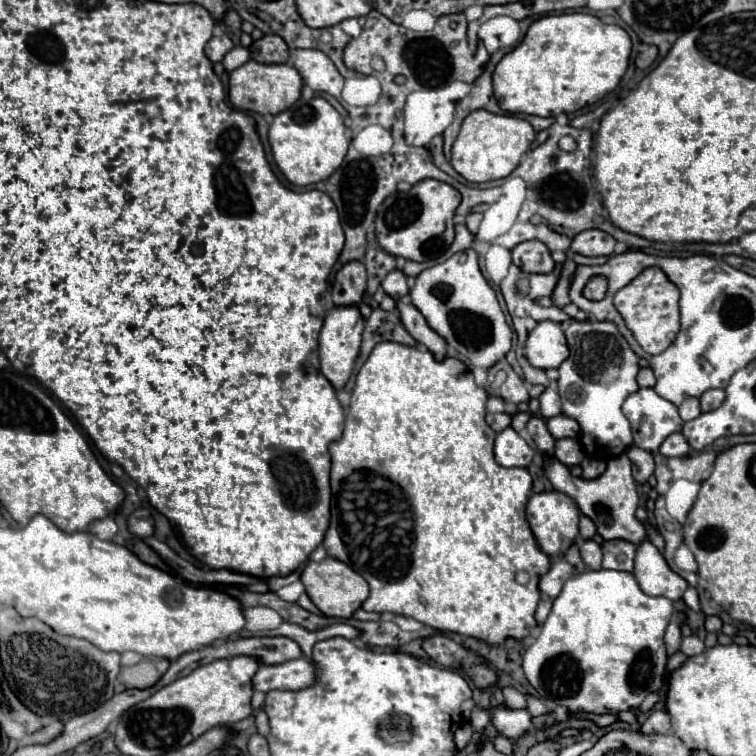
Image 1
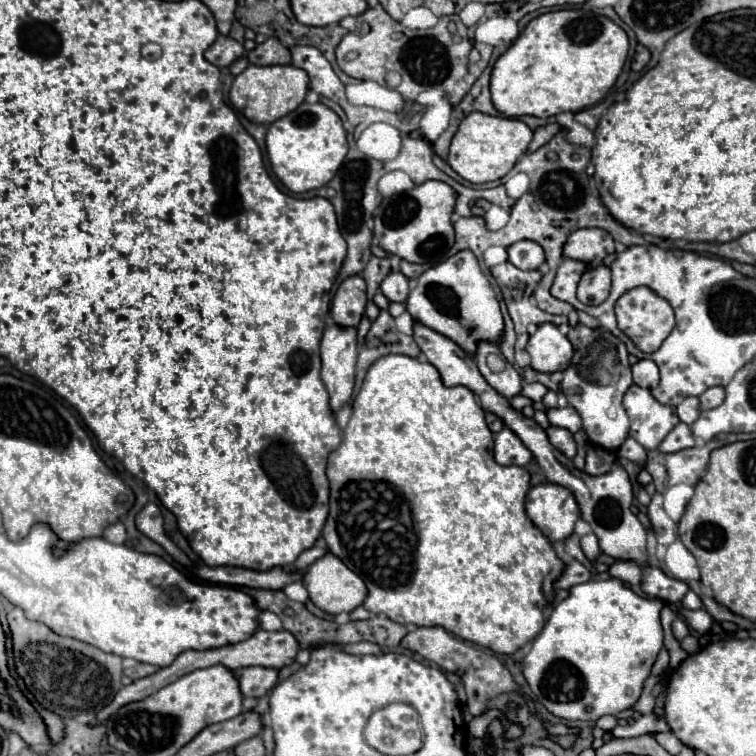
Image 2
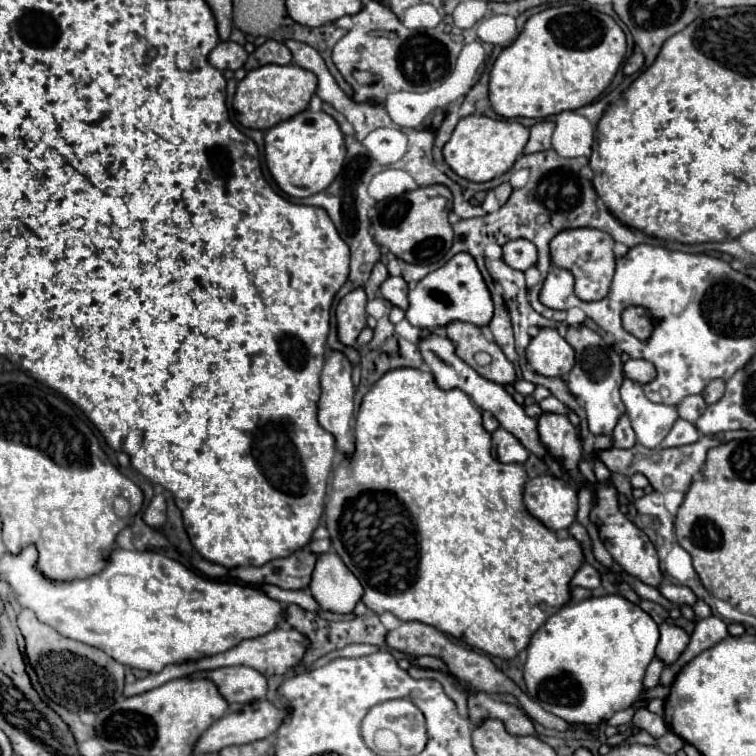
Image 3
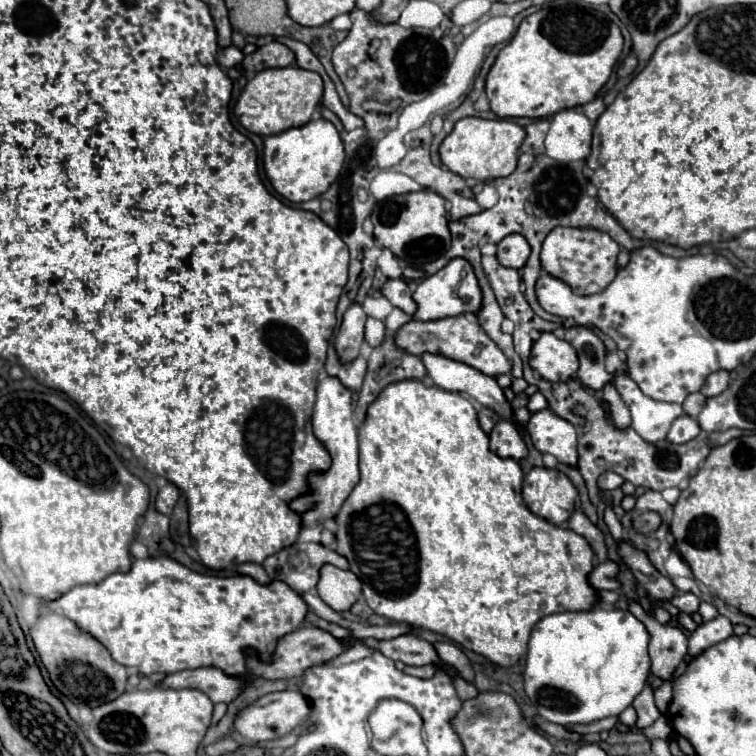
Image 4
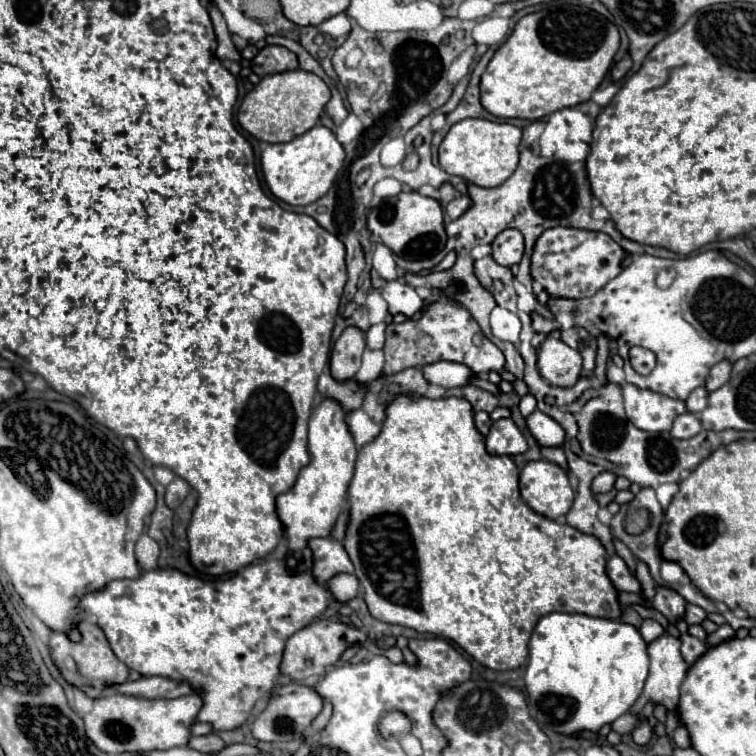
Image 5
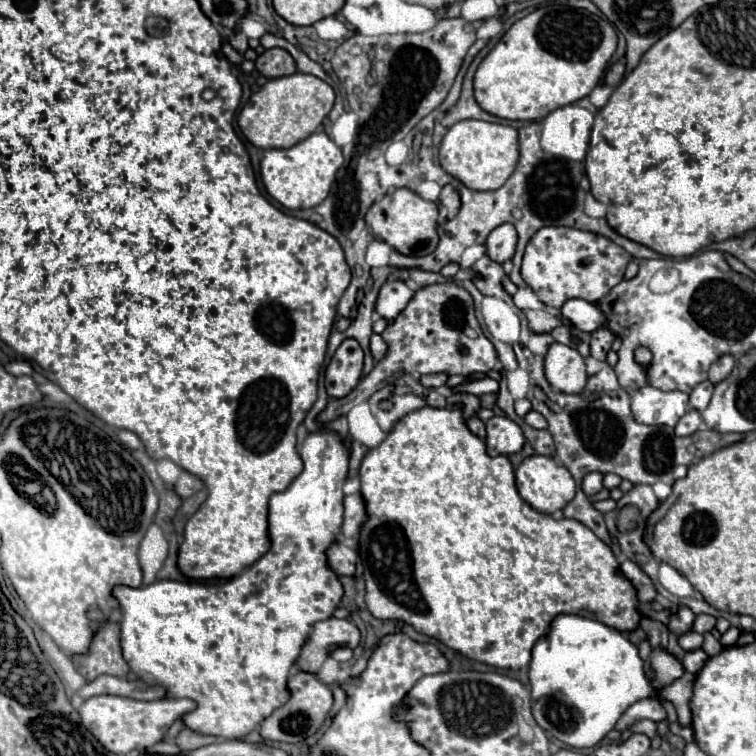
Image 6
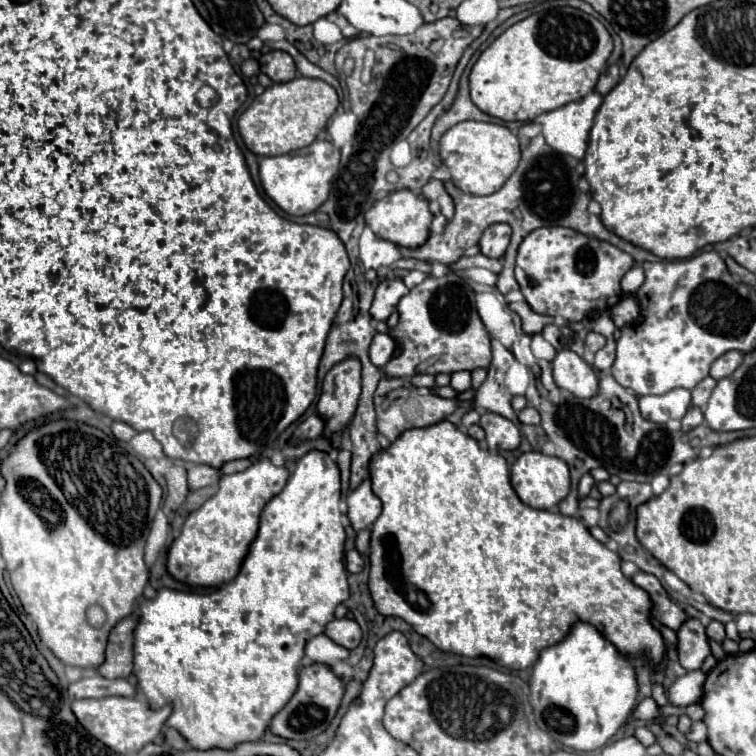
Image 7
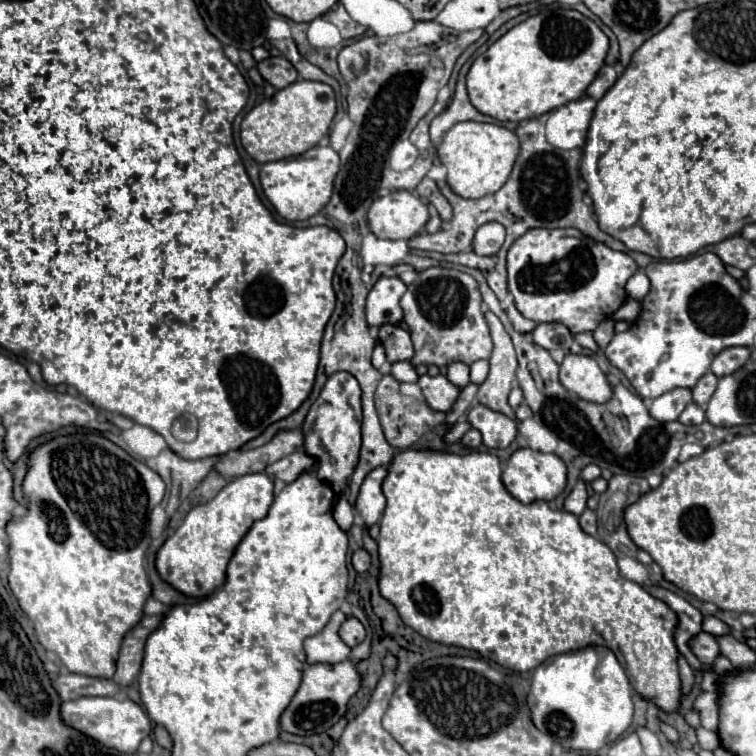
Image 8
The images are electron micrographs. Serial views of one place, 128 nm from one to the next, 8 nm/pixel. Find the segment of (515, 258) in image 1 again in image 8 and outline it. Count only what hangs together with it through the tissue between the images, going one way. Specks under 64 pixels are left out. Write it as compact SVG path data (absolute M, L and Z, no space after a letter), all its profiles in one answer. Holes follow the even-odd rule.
M486 222L484 226L480 226L476 230L476 236L474 236L474 252L480 254L480 256L494 256L502 242L504 242L504 226L498 224L498 222Z

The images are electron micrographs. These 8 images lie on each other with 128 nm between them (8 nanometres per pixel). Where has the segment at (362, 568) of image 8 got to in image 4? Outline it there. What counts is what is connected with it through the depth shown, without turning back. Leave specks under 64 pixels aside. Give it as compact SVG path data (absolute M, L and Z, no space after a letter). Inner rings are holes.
M292 544L264 560L264 570L272 580L284 580L292 590L306 592L320 580L320 568L334 564L336 568L348 570L348 560L324 544Z

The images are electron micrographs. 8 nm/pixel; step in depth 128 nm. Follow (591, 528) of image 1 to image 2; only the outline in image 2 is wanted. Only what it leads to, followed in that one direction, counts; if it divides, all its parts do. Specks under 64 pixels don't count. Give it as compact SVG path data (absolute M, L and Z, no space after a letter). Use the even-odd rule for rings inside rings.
M586 534L580 538L580 544L582 544L582 550L586 554L588 560L596 560L596 556L600 554L600 548L598 548L598 538L594 534Z

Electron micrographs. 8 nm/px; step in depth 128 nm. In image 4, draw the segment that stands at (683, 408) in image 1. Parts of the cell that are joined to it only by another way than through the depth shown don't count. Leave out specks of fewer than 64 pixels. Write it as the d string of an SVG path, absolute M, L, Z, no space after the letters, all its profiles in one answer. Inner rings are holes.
M692 392L692 394L684 400L682 408L684 408L684 412L686 412L688 416L696 418L696 416L700 414L700 410L702 410L704 404L706 404L706 396L704 396L702 392Z

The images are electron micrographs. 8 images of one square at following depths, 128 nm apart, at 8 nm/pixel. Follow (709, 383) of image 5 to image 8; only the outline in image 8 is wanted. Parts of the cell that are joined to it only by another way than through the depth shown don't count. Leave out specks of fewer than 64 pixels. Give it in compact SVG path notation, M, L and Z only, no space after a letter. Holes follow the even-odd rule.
M740 346L726 348L726 350L722 350L722 352L714 358L714 362L712 362L712 372L714 372L718 378L722 378L722 376L726 376L726 374L732 374L732 372L736 372L738 368L742 368L742 366L746 364L748 356L750 356L750 348L740 348Z

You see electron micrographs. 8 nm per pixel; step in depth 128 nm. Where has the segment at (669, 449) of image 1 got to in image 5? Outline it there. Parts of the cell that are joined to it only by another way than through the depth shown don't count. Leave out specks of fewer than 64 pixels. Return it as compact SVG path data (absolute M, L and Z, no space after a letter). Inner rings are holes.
M684 412L684 414L680 414L680 416L674 420L674 426L672 426L670 434L672 434L674 438L682 438L682 440L684 440L684 438L696 436L700 430L702 430L702 424L700 424L698 416L692 414L692 412Z

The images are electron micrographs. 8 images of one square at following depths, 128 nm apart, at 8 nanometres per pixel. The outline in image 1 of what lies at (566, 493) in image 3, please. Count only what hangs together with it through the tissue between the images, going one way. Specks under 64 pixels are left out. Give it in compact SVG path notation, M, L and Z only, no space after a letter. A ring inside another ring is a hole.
M550 490L550 492L532 494L528 504L526 504L526 516L528 516L528 524L530 524L530 528L532 528L532 532L534 532L536 540L538 540L538 546L548 556L564 554L578 536L580 510L578 510L576 502L570 496L566 496L564 492Z

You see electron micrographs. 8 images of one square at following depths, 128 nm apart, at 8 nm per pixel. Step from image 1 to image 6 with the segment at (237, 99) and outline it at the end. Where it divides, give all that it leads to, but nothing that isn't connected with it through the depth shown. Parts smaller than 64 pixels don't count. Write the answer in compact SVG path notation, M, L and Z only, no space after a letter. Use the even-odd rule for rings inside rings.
M292 74L268 80L260 92L252 94L238 114L240 132L260 150L292 148L300 140L314 134L334 106L334 90L320 78L308 74Z

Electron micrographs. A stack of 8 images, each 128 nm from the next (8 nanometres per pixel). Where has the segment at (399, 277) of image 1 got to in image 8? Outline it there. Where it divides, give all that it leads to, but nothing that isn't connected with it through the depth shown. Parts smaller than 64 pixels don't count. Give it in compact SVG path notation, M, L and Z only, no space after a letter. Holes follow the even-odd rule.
M398 276L378 278L378 282L372 286L366 300L368 324L374 328L380 328L384 324L398 326L404 318L400 306L400 298L404 292L406 292L406 284Z

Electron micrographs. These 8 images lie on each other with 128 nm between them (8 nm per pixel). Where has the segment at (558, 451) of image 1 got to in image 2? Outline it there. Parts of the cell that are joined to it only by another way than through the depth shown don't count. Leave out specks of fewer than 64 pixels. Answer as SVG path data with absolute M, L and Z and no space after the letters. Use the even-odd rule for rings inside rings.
M548 426L548 428L546 428L546 434L548 434L550 444L552 444L556 450L560 450L566 458L574 458L574 456L576 456L576 442L574 442L570 430L558 428L558 426Z

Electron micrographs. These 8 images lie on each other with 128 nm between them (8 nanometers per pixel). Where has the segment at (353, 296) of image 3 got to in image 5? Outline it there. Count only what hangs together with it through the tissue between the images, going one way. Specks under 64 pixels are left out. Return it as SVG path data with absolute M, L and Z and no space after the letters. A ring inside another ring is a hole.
M350 326L342 332L342 336L336 340L332 354L330 354L330 374L338 382L348 382L356 376L360 362L362 362L362 352L364 352L364 334Z

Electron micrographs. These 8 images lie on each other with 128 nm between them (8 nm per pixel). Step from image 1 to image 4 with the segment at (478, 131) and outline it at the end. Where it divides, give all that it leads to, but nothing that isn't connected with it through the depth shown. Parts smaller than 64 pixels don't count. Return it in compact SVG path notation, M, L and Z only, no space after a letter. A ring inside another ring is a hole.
M462 118L454 130L444 138L440 146L440 160L450 172L462 178L476 178L480 182L510 176L516 170L518 148L526 132L510 120L484 120L484 118Z

